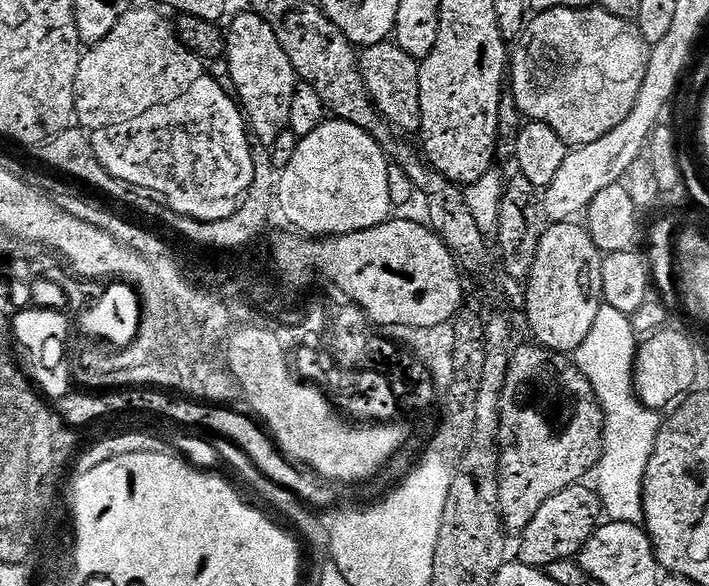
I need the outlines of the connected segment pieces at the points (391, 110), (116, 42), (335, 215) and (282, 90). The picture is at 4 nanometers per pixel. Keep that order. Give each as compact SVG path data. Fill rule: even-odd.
M393 41L375 44L359 53L358 63L365 77L364 89L368 92L377 112L397 133L420 131L420 64L404 53Z
M155 7L132 8L123 13L117 25L110 30L106 38L89 47L81 55L78 74L76 75L76 114L75 123L89 133L102 130L106 126L122 126L122 122L130 122L130 118L138 118L138 114L146 114L146 110L156 110L156 105L174 102L186 94L198 82L202 74L201 57L195 51L187 52L176 41L172 28L159 16ZM124 32L140 32L140 36L124 36Z
M328 118L320 124L313 133L306 134L298 140L298 143L292 149L292 157L288 165L282 169L278 176L278 208L284 211L284 216L296 228L301 228L301 233L307 234L312 238L331 238L334 236L345 236L347 232L357 232L358 230L366 230L373 228L379 224L383 224L389 219L390 213L393 211L393 204L390 198L390 187L387 181L388 170L390 167L389 157L386 155L381 141L376 140L366 130L362 130L358 126L354 126L345 120L337 120Z
M247 11L242 13L241 16L234 17L232 25L228 28L228 48L226 44L228 73L234 82L234 96L244 113L244 119L251 135L257 141L260 139L264 146L270 146L288 128L290 104L291 99L294 98L298 77L290 58L286 58L286 50L282 50L282 46L278 42L277 29L269 26L260 17L259 11Z

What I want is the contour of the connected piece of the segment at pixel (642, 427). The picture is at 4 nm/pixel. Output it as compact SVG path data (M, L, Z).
M603 303L598 318L594 318L594 326L590 326L590 334L586 334L586 342L575 350L574 363L590 382L596 397L604 403L604 439L600 463L594 469L594 488L600 494L603 515L614 523L643 525L646 466L650 454L654 454L662 416L659 411L649 411L633 398L637 351L638 333L632 325L631 315Z

